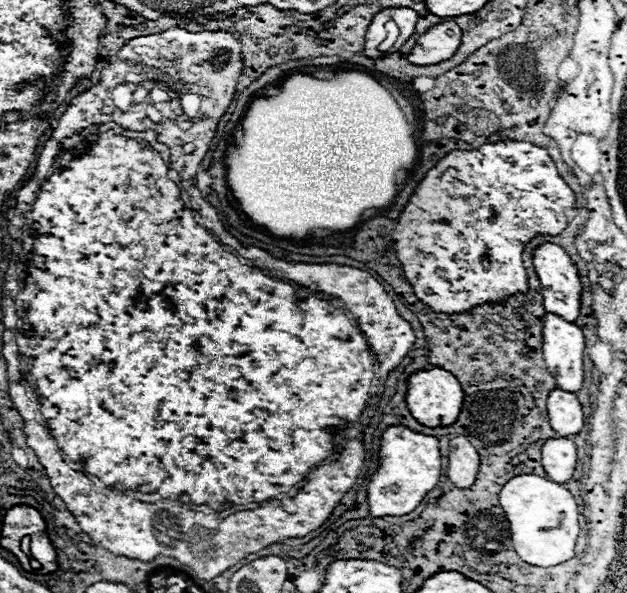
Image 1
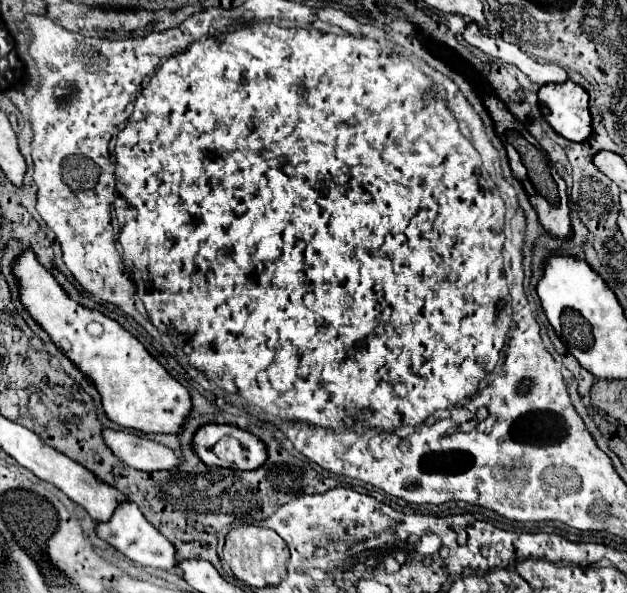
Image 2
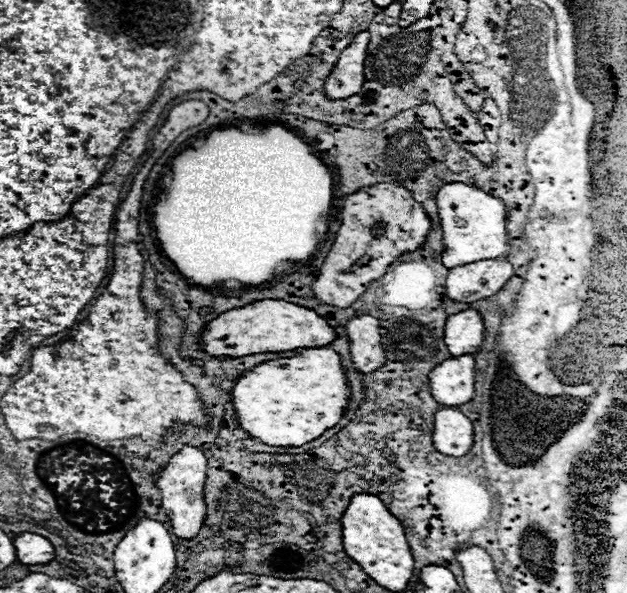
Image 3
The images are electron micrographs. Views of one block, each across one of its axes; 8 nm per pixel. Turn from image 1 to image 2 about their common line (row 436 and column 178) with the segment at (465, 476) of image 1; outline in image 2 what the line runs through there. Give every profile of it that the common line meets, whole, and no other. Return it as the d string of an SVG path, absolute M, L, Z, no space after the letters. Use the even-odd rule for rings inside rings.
M106 428L104 442L122 462L138 470L170 470L182 464L182 458L176 456L174 450L130 432Z

